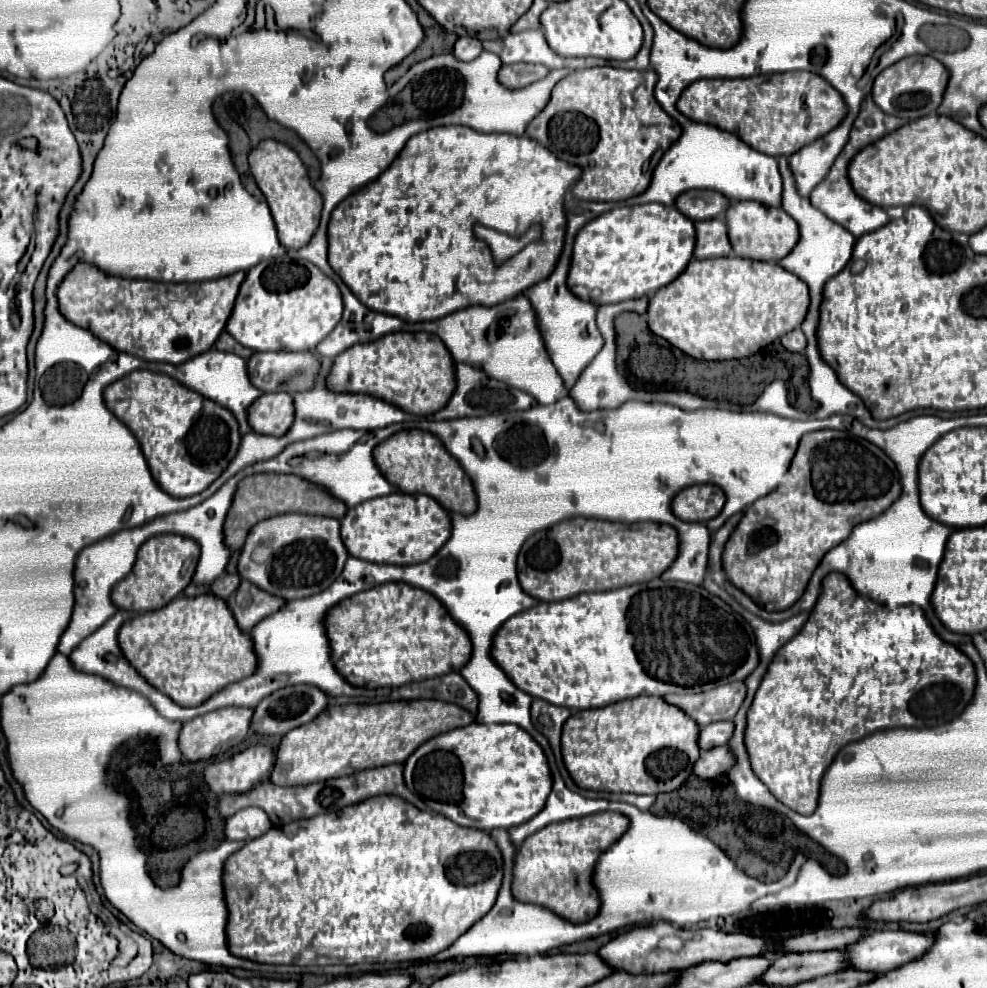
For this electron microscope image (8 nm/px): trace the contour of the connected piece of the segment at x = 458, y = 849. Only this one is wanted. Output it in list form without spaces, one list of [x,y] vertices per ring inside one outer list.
[[[380,794],[380,798],[366,798],[366,802],[358,802],[354,806],[346,806],[346,810],[338,810],[338,814],[316,814],[314,818],[300,818],[294,820],[286,826],[280,828],[272,828],[270,832],[266,832],[260,838],[250,840],[244,848],[240,848],[238,852],[234,852],[226,864],[224,864],[224,894],[226,894],[226,904],[228,904],[228,928],[226,928],[226,936],[228,936],[228,948],[234,956],[240,958],[248,958],[248,960],[256,960],[256,962],[266,962],[266,964],[296,964],[296,966],[328,966],[328,964],[362,964],[362,962],[404,962],[404,960],[420,960],[420,958],[430,958],[442,950],[446,950],[448,946],[452,946],[478,918],[482,918],[482,914],[490,912],[490,906],[494,906],[494,898],[498,896],[498,890],[502,886],[502,866],[504,866],[504,858],[502,852],[498,848],[498,844],[494,842],[494,838],[484,832],[484,830],[474,830],[474,828],[464,828],[458,826],[454,822],[450,822],[450,818],[442,816],[442,814],[434,814],[434,812],[424,812],[418,810],[416,806],[412,806],[410,802],[406,802],[404,798],[394,798],[394,794]]]

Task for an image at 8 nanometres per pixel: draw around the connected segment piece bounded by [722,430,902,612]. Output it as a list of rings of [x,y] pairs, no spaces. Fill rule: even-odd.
[[[842,430],[810,432],[800,440],[786,480],[748,508],[726,542],[722,556],[726,576],[768,612],[786,610],[804,594],[824,554],[842,544],[854,526],[888,510],[900,494],[896,464],[878,446]]]

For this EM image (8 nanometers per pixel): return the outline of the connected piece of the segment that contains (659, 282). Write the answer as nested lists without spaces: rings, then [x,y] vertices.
[[[640,204],[604,212],[588,222],[576,236],[568,288],[592,304],[614,304],[654,294],[686,270],[694,256],[696,230],[676,206]]]

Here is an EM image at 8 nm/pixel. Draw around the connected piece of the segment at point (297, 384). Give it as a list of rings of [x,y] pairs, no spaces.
[[[254,352],[248,360],[248,376],[262,392],[296,392],[312,390],[320,372],[320,356],[316,352]]]

